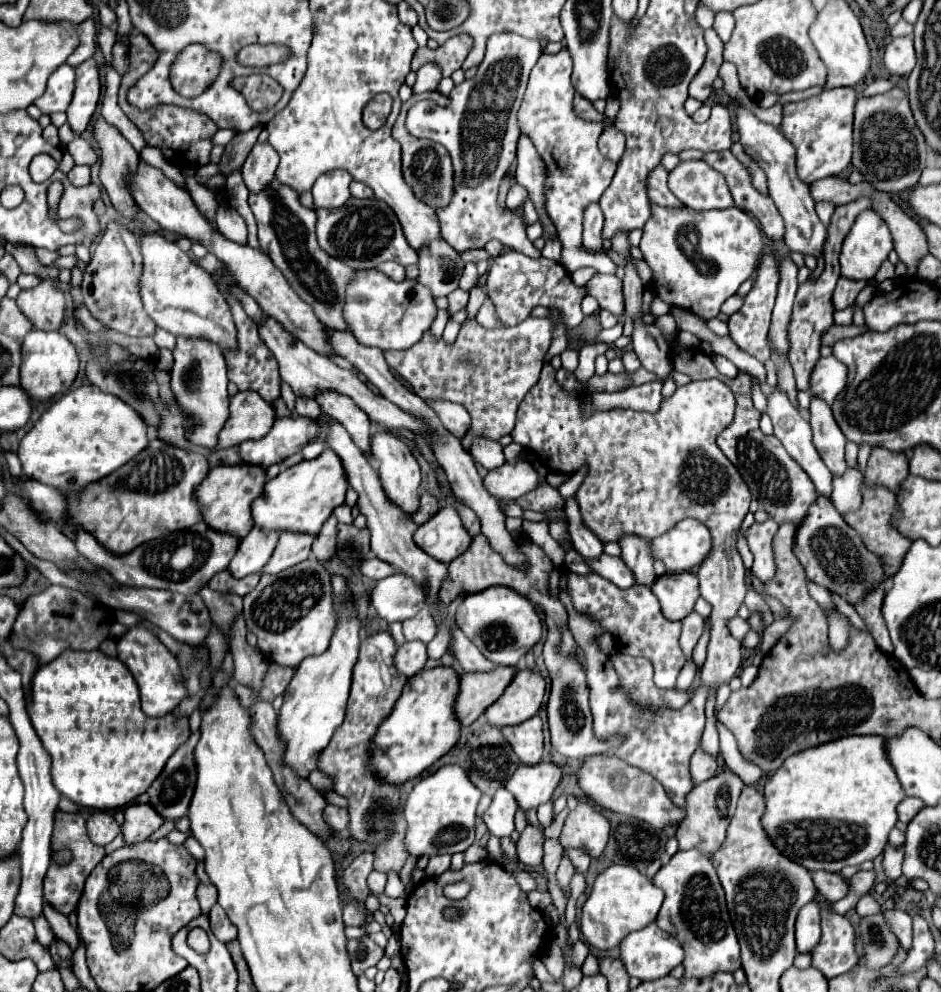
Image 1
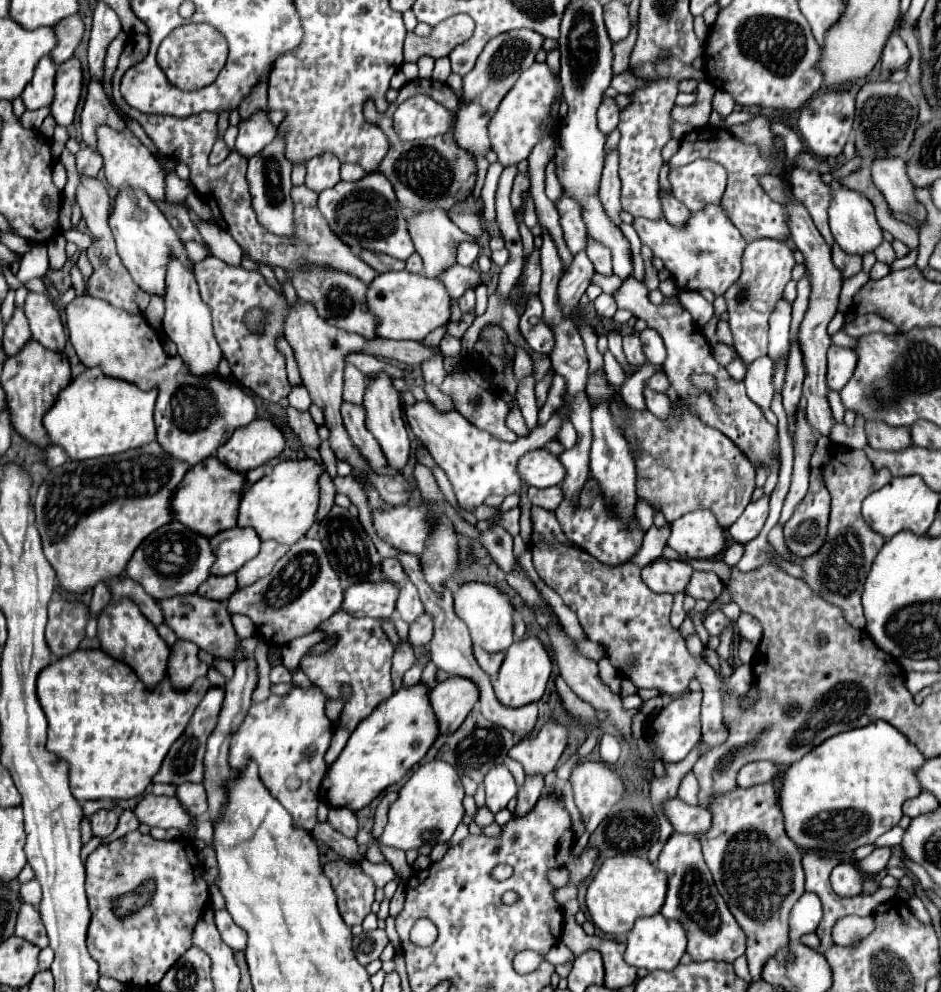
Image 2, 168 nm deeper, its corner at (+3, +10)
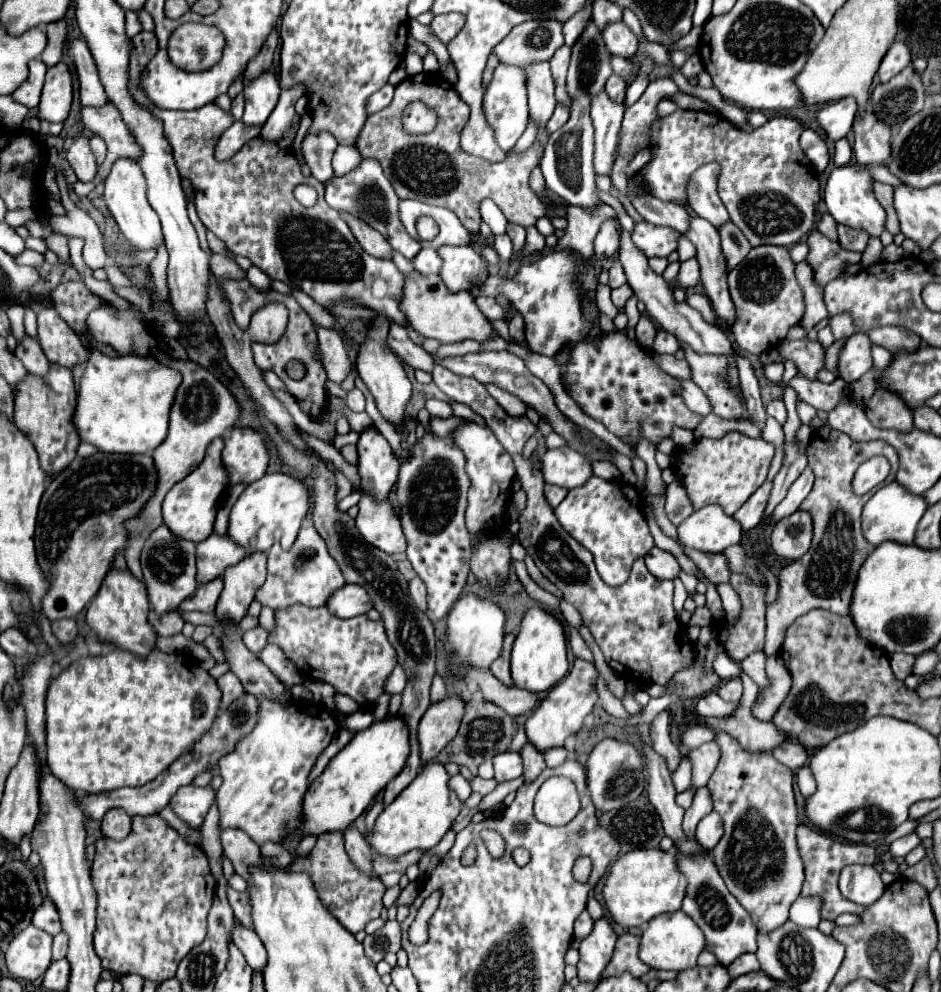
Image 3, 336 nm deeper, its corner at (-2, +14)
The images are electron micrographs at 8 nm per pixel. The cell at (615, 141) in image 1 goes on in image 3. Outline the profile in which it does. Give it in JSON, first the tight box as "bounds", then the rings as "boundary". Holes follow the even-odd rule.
{"bounds":[605,74,627,104],"boundary":[[[613,74],[611,80],[607,80],[605,92],[607,92],[607,96],[609,96],[613,102],[623,104],[623,100],[625,100],[625,88],[627,88],[627,84],[623,82],[623,78],[619,78],[617,74]]]}

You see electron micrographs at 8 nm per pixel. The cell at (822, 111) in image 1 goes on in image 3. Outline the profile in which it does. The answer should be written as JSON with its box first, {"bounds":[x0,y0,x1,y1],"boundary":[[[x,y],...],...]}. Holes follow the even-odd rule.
{"bounds":[817,96,857,142],"boundary":[[[851,96],[849,98],[841,98],[841,100],[825,104],[817,112],[817,122],[825,130],[825,134],[829,136],[829,140],[837,142],[837,140],[845,138],[847,132],[851,130],[855,112],[857,112],[855,98],[851,98]]]}

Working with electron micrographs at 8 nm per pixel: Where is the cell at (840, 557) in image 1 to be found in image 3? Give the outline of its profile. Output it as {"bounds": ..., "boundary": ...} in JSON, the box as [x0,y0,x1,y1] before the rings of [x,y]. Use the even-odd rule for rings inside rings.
{"bounds":[771,510,813,560],"boundary":[[[797,510],[775,524],[771,534],[771,548],[781,558],[797,560],[809,550],[811,538],[813,538],[813,518],[805,510]]]}

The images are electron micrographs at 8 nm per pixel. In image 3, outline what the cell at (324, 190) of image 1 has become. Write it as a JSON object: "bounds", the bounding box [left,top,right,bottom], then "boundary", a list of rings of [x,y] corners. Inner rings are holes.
{"bounds":[303,132,337,184],"boundary":[[[323,132],[319,136],[309,136],[303,142],[303,154],[305,154],[305,162],[311,168],[311,174],[321,180],[323,184],[327,180],[331,180],[335,176],[333,166],[331,166],[331,158],[337,150],[337,140],[329,134]]]}

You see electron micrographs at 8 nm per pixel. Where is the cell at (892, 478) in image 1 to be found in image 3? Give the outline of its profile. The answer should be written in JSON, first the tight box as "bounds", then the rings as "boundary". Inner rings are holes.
{"bounds":[867,388,913,432],"boundary":[[[881,388],[875,392],[867,406],[867,418],[877,428],[889,428],[899,432],[911,432],[913,430],[913,414],[911,410],[889,392],[883,392]]]}

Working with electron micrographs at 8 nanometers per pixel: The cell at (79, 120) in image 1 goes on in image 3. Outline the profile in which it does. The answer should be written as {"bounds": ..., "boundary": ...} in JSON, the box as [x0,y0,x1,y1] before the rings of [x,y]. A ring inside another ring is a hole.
{"bounds":[39,62,73,122],"boundary":[[[65,62],[47,70],[41,102],[39,102],[39,118],[49,122],[65,122],[73,102],[73,76]]]}

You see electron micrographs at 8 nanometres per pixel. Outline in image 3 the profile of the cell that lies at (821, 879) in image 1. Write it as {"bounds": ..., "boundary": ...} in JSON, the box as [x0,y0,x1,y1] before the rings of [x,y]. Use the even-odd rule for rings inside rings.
{"bounds":[839,864,885,906],"boundary":[[[855,864],[855,866],[845,866],[841,870],[839,890],[851,902],[871,906],[883,894],[885,884],[881,882],[881,876],[873,866]]]}

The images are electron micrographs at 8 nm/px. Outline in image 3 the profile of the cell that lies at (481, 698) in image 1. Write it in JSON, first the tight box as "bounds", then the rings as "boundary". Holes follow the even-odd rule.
{"bounds":[417,694,465,760],"boundary":[[[451,694],[427,708],[417,728],[423,760],[435,758],[455,738],[463,714],[465,700],[459,694]]]}

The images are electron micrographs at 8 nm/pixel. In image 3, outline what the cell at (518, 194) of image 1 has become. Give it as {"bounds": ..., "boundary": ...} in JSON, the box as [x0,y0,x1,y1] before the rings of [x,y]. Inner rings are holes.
{"bounds":[357,72,545,234],"boundary":[[[421,72],[417,76],[405,78],[395,88],[395,98],[385,108],[385,112],[377,112],[367,118],[357,148],[363,158],[375,158],[383,166],[385,176],[391,180],[401,200],[419,200],[425,204],[449,208],[471,234],[479,232],[479,204],[483,198],[491,198],[503,210],[505,218],[511,224],[519,224],[525,228],[533,226],[537,218],[545,216],[545,204],[529,186],[531,170],[539,164],[541,158],[539,148],[535,148],[533,144],[521,156],[509,156],[499,164],[491,164],[487,160],[463,152],[459,138],[467,120],[469,106],[463,100],[459,100],[459,94],[453,88],[453,84],[447,84],[447,80],[439,72]],[[413,100],[421,100],[435,108],[439,122],[431,136],[407,136],[403,132],[401,114],[403,108]]]}

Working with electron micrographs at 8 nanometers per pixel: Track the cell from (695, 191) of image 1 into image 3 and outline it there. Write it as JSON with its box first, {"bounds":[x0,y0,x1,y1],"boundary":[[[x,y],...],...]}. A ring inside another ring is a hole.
{"bounds":[685,162,729,226],"boundary":[[[717,162],[703,164],[691,174],[687,188],[685,188],[691,210],[715,226],[729,222],[727,210],[717,194],[719,174],[721,174],[721,166]]]}

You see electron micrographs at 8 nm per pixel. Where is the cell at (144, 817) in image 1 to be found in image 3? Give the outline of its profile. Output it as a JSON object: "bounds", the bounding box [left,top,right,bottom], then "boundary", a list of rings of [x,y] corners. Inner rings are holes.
{"bounds":[169,784,215,830],"boundary":[[[189,784],[179,788],[179,792],[175,792],[169,806],[185,824],[189,824],[189,828],[197,830],[203,824],[203,818],[213,800],[215,800],[215,790],[211,786],[197,788]]]}

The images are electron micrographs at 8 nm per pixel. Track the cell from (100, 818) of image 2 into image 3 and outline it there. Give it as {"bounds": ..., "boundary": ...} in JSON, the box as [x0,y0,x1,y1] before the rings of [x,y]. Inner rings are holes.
{"bounds":[101,810,131,840],"boundary":[[[109,810],[101,820],[101,832],[107,838],[123,840],[131,830],[131,816],[123,810]]]}

